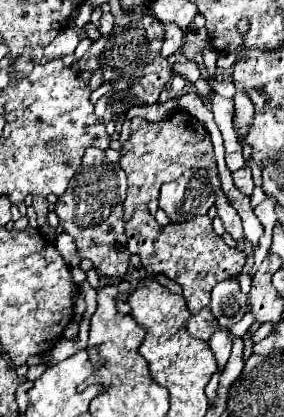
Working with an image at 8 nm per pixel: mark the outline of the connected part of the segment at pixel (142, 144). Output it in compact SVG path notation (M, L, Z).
M190 118L188 124L192 128L172 128L170 120L160 120L158 124L154 124L156 128L152 128L152 122L139 121L132 126L130 122L130 138L128 142L124 142L122 146L122 158L120 158L120 166L128 176L128 196L124 200L124 220L132 218L134 210L142 204L150 204L150 200L158 198L158 190L164 182L176 180L182 176L182 172L190 170L190 168L204 168L212 180L212 188L216 192L216 208L218 208L218 216L226 228L226 232L236 240L236 242L244 242L244 234L242 234L242 222L238 212L230 206L230 202L224 198L222 188L218 188L218 170L216 170L216 160L214 160L214 152L212 152L212 142L210 136L204 128L204 124L200 124L198 120Z

